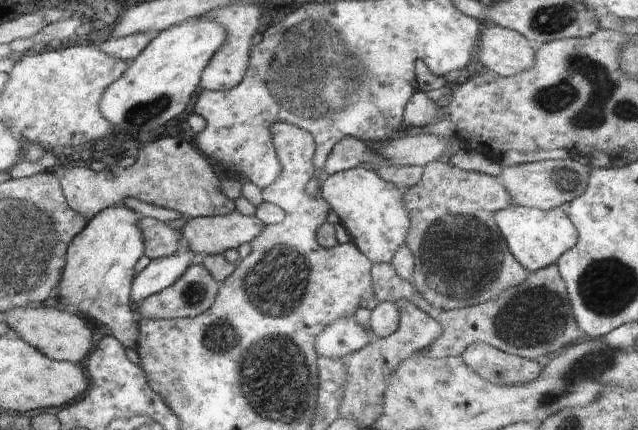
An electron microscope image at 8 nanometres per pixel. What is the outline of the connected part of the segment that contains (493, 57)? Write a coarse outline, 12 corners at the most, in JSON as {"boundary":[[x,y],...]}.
{"boundary":[[498,24],[479,36],[479,60],[503,77],[533,65],[536,46]]}

